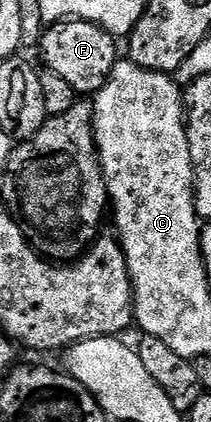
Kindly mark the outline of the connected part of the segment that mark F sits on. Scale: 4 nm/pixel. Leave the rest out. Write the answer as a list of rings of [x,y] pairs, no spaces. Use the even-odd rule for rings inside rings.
[[[80,20],[57,22],[48,25],[43,31],[45,31],[43,39],[39,42],[39,50],[43,53],[42,65],[57,76],[61,76],[61,80],[65,80],[69,88],[75,90],[76,95],[98,94],[115,70],[117,38],[109,31],[103,30],[97,23]]]

